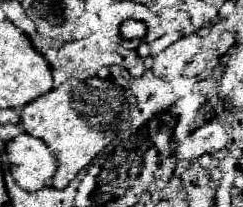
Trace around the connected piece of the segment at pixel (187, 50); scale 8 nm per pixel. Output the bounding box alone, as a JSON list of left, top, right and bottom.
[154,34,202,80]

